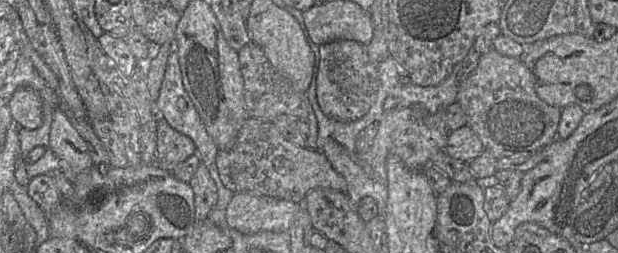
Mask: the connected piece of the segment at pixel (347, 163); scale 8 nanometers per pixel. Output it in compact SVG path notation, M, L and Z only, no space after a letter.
M309 38L308 44L315 55L315 66L305 95L317 118L317 150L321 151L333 168L345 178L346 193L353 207L356 208L363 197L372 197L378 207L378 217L385 221L388 200L386 162L389 154L396 155L410 169L423 170L429 165L432 155L445 148L449 133L445 122L447 107L456 101L461 83L476 68L481 55L471 48L451 73L435 86L402 82L400 67L388 55L377 65L381 85L374 104L360 119L344 122L327 117L319 107L316 97L319 45Z

